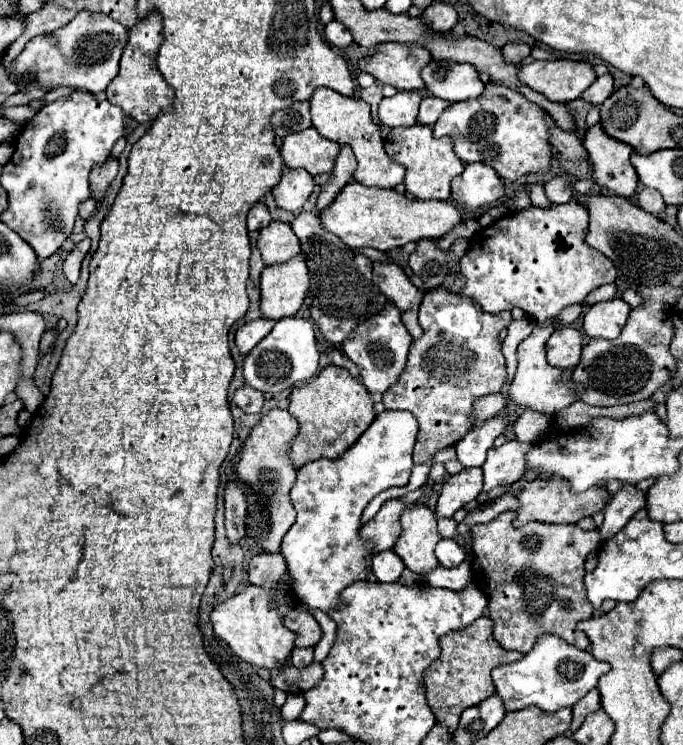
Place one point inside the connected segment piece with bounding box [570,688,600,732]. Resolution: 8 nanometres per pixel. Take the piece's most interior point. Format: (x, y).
(590, 703)

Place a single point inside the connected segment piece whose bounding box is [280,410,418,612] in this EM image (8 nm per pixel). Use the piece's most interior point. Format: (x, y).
(324, 551)

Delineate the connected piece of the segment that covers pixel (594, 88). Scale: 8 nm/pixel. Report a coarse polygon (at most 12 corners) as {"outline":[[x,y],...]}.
{"outline":[[610,74],[598,76],[582,94],[590,104],[602,104],[614,92]]}

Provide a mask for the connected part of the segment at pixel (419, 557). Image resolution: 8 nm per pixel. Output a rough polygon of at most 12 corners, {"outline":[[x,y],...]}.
{"outline":[[414,504],[402,514],[392,548],[404,566],[426,574],[438,566],[434,512]]}

